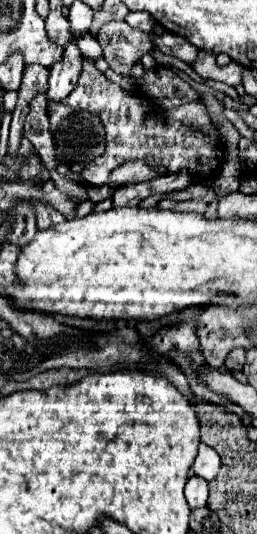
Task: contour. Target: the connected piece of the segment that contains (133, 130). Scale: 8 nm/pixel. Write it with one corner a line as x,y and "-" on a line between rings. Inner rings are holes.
85,58
77,88
65,100
51,100
47,106
51,134
55,136
61,122
73,112
81,110
97,114
107,132
105,152
101,154
101,158
83,164
81,168
81,178
85,186
105,186
117,166
133,160
145,160
145,164
153,164
153,168
169,168
167,174
177,174
185,168
191,172
191,176
201,176
201,180
205,180
207,176
209,180
213,180
221,172
227,148
221,140
219,130
209,118
207,106
201,100
193,100
161,114
157,112
149,96
145,96
145,92
141,92
139,88
133,92
125,92
119,84
107,80
107,76
97,70
91,58

